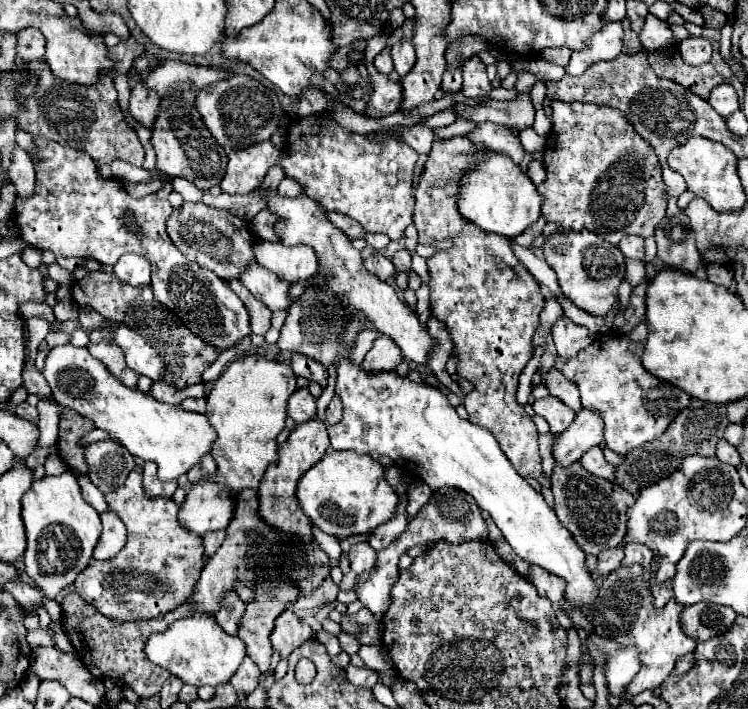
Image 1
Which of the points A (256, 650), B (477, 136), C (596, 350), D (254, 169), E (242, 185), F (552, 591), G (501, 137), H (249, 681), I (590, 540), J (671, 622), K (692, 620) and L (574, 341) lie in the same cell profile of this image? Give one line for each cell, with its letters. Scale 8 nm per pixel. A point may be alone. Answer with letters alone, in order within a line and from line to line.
A
B G
C
D E
F
H
I
J
K
L

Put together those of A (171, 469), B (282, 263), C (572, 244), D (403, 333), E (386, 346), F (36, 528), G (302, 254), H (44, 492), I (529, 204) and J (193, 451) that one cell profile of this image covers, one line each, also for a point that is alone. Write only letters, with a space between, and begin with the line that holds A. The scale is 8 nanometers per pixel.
A J
B G
C
D
E
F H
I

